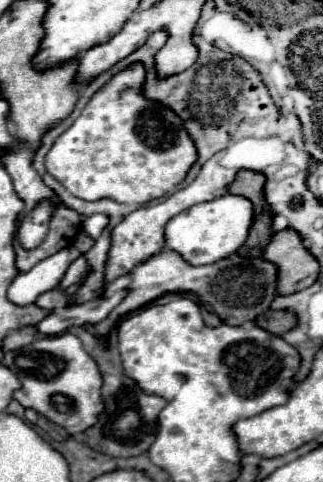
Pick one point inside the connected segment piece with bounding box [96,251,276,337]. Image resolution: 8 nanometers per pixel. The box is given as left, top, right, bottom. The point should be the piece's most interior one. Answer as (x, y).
(238, 289)

